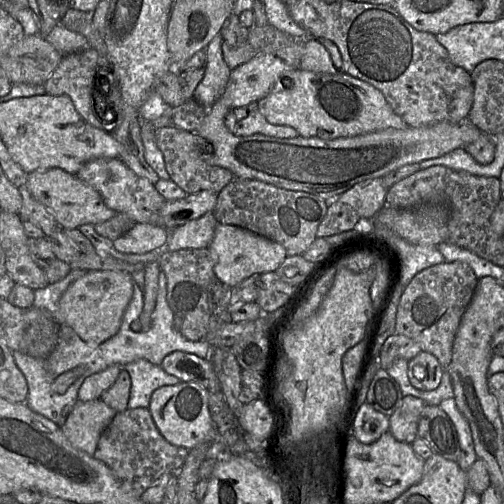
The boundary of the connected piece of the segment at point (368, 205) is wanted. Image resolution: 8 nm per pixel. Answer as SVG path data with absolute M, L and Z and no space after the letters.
M382 178L358 183L342 193L338 200L352 207L363 220L371 220L385 205L387 188Z

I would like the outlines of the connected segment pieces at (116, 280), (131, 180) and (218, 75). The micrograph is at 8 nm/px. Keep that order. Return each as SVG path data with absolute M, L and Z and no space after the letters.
M90 270L73 282L60 299L60 314L88 346L97 347L116 335L133 296L134 281L130 274L113 270Z
M97 158L85 163L75 175L101 195L105 205L126 214L136 223L157 225L158 213L166 200L146 178L137 176L120 158Z
M218 34L207 45L205 72L193 96L194 100L207 109L220 98L231 73L223 59L222 44L223 38Z

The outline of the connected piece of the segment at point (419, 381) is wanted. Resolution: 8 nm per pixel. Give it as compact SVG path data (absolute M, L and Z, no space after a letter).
M421 351L408 361L408 378L416 389L435 390L443 373L439 360L427 351Z

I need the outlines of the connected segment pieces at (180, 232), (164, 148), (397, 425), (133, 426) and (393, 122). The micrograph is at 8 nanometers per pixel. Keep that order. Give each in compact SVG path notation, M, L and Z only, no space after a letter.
M214 211L207 212L198 219L191 220L183 226L169 230L168 252L184 249L208 248L214 238L218 221Z
M174 125L157 128L155 141L164 157L170 179L187 194L196 194L203 190L218 193L235 177L230 170L210 165L202 159L202 145L205 145L206 140L193 132L185 131Z
M403 396L398 408L389 416L389 432L395 439L411 444L418 437L419 418L426 404L421 398Z
M148 408L127 409L116 413L102 432L93 457L105 463L116 479L124 486L124 491L136 498L166 473L177 473L183 466L189 450L170 444L158 431Z
M299 67L285 73L278 84L257 104L269 123L290 126L299 136L306 138L331 140L387 128L408 127L377 88L345 72L316 73Z

